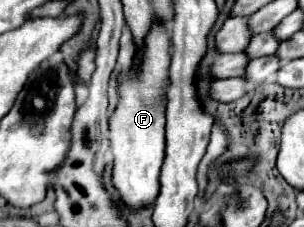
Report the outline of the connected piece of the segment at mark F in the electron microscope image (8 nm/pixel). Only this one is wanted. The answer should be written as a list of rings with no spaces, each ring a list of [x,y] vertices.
[[[155,30],[147,44],[147,58],[133,62],[129,74],[121,74],[121,100],[109,120],[113,150],[113,186],[123,206],[131,210],[151,208],[159,194],[159,172],[165,160],[165,88],[169,70],[169,34]]]

